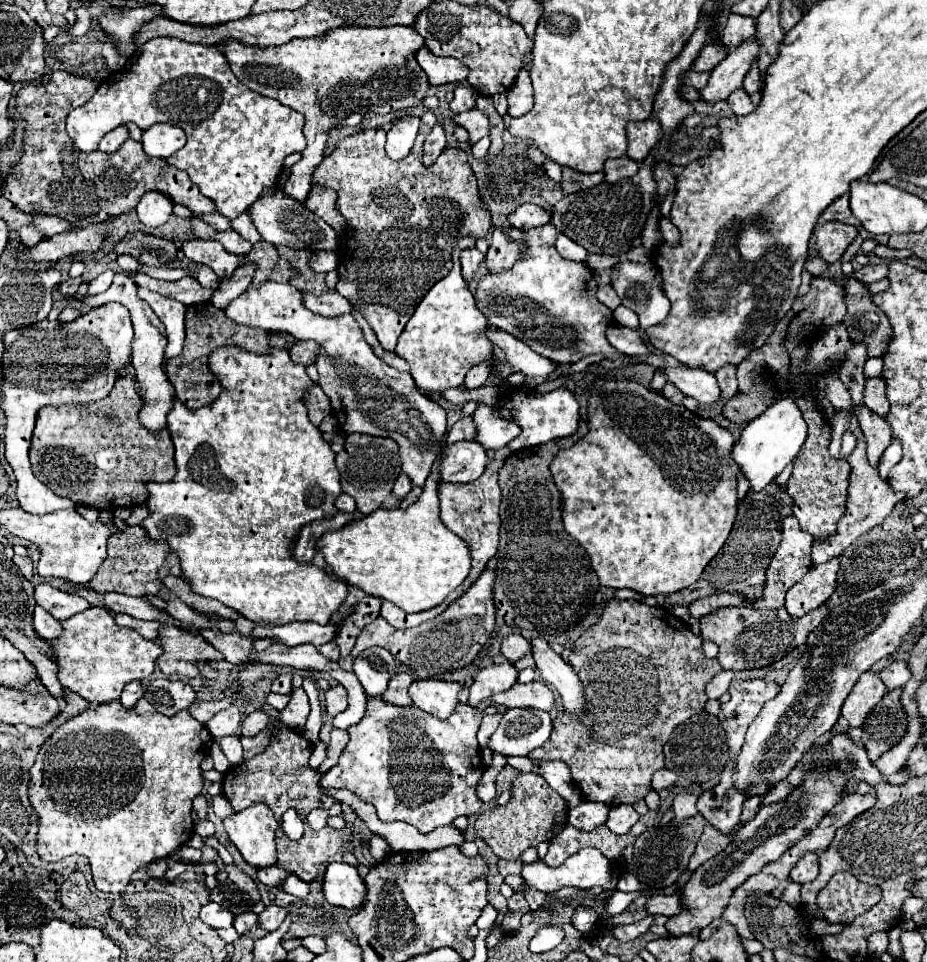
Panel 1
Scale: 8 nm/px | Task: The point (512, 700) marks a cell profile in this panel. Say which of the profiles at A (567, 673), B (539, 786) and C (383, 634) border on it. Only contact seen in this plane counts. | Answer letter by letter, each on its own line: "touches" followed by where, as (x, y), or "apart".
A: touches (548, 684)
B: apart
C: apart

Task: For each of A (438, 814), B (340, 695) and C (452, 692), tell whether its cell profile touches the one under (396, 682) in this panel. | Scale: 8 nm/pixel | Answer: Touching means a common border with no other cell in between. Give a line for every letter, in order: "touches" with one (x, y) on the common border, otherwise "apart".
A: touches (393, 703)
B: apart
C: touches (408, 692)

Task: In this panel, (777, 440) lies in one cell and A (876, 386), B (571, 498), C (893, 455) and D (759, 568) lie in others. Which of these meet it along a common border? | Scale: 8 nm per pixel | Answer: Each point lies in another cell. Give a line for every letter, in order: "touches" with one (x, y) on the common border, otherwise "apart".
A: apart
B: touches (732, 457)
C: apart
D: touches (762, 488)

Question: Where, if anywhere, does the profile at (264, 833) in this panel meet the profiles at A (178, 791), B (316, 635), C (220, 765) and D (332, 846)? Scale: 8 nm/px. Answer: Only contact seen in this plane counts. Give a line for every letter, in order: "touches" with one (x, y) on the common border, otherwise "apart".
A: apart
B: apart
C: apart
D: touches (275, 845)

